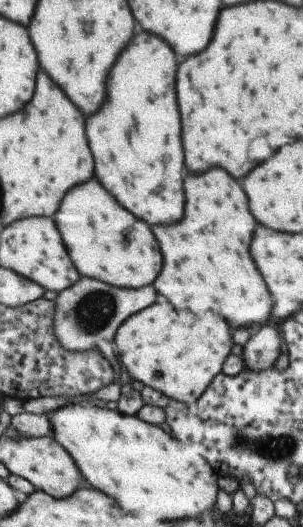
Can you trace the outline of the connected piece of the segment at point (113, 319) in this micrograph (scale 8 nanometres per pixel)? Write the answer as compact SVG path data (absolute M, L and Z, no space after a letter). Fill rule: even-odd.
M80 277L73 285L60 291L54 301L54 322L53 328L55 337L59 343L69 352L80 352L83 350L99 350L109 361L110 364L116 364L114 360L113 338L117 328L130 316L139 310L145 309L155 301L155 291L153 287L139 287L139 289L116 288L115 286L97 281L93 278Z

